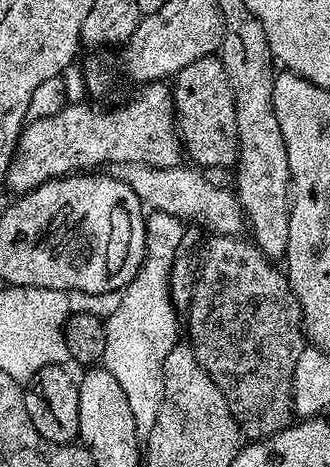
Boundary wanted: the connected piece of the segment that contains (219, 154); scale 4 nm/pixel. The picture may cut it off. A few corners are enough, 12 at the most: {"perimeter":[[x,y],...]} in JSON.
{"perimeter":[[221,60],[174,77],[176,127],[203,168],[232,167],[236,110]]}

